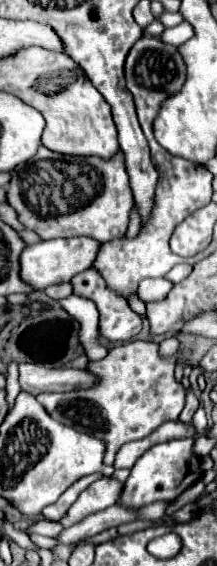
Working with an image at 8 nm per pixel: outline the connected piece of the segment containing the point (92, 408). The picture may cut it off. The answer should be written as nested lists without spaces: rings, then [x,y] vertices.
[[[132,341],[128,345],[118,345],[104,359],[88,361],[88,371],[98,377],[98,383],[90,389],[40,393],[36,399],[56,421],[102,439],[106,443],[104,463],[112,465],[116,451],[124,443],[148,437],[162,423],[176,421],[182,413],[186,391],[174,379],[174,365],[180,354],[179,347],[172,359],[162,359],[158,355],[158,345],[152,341]]]

